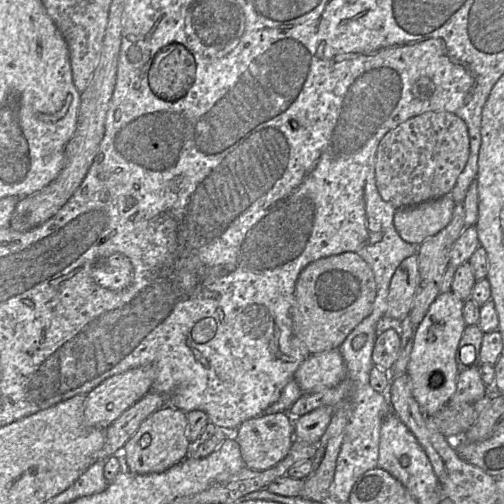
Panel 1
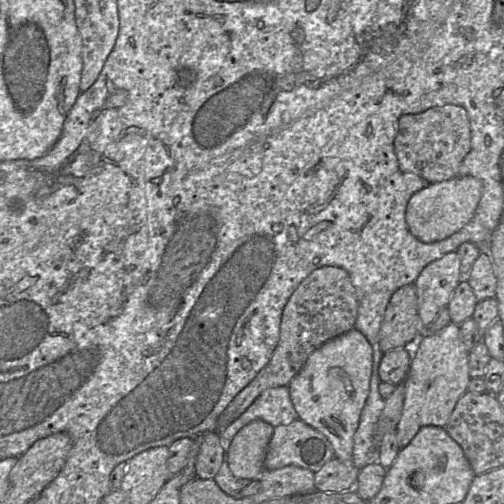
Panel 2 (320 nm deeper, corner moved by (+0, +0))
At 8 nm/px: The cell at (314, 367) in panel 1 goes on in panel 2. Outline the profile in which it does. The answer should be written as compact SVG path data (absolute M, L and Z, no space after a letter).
M353 328L313 351L288 385L298 419L322 433L340 460L353 462L354 435L369 395L371 374L372 346Z

